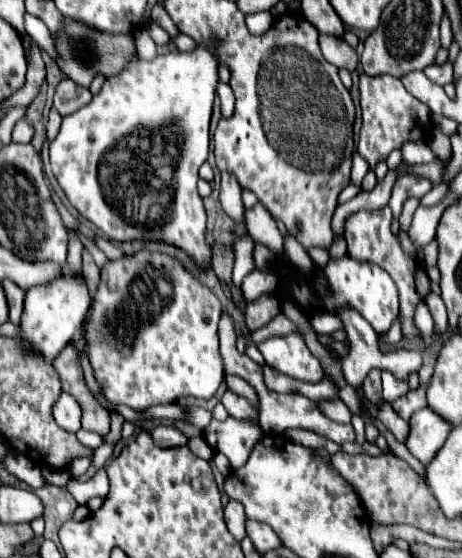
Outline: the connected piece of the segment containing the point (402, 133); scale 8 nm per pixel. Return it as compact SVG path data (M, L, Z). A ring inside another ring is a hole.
M361 75L359 77L359 91L361 91L361 109L363 109L363 125L359 133L359 155L369 163L369 169L375 169L375 165L393 149L399 149L401 143L413 139L413 141L427 141L429 133L433 129L433 113L431 109L417 101L397 77L393 75Z

